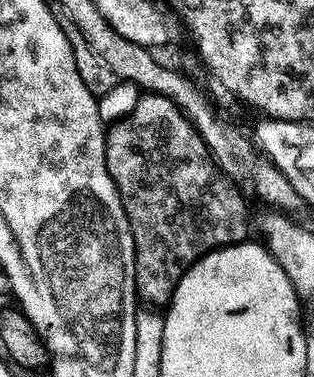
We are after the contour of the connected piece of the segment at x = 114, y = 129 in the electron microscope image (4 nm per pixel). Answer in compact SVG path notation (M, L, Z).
M152 92L142 93L141 98L131 108L131 112L125 118L112 123L108 127L105 136L105 155L107 156L107 168L117 185L117 191L121 193L121 199L127 212L127 220L131 224L131 232L137 249L137 288L142 297L149 297L153 304L165 304L172 298L179 280L210 250L218 250L221 246L234 246L237 242L246 241L249 234L249 206L245 203L246 195L242 193L236 182L229 175L225 174L217 165L200 132L193 126L193 121L181 110L176 103L172 102L165 94L154 94Z

